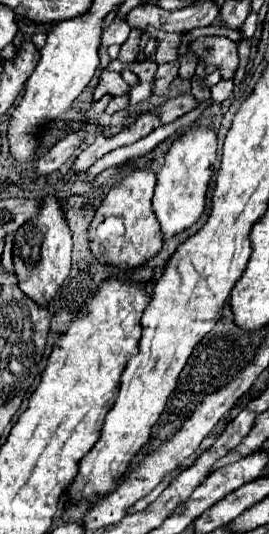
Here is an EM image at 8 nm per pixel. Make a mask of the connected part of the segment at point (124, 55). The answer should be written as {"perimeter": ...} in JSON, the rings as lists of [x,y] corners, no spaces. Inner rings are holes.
{"perimeter":[[[132,28],[128,40],[120,48],[120,54],[118,54],[120,62],[128,62],[128,64],[136,62],[136,56],[138,56],[138,50],[140,50],[140,38],[142,38],[142,30]]]}

